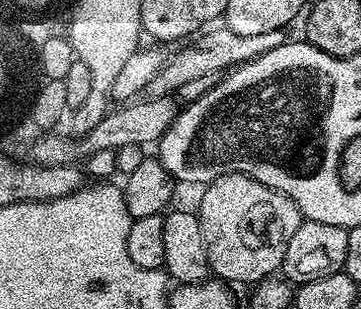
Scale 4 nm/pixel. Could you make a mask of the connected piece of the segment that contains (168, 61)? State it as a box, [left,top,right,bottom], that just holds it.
[147,25,286,96]

